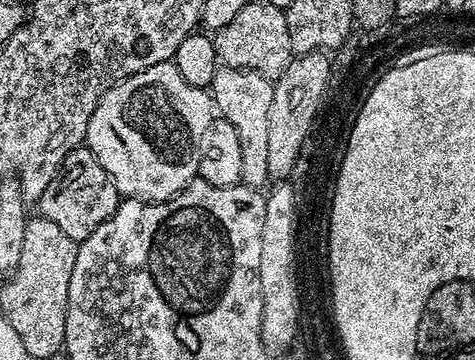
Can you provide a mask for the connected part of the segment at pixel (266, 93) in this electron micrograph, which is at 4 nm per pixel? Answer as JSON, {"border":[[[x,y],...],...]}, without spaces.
{"border":[[[229,65],[217,68],[210,86],[217,114],[238,131],[238,144],[242,146],[241,182],[252,189],[263,190],[269,184],[268,160],[270,103],[274,100],[273,82],[249,69]]]}

